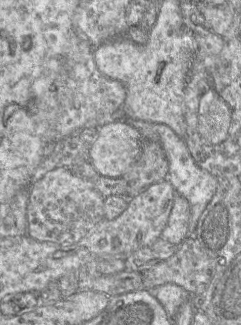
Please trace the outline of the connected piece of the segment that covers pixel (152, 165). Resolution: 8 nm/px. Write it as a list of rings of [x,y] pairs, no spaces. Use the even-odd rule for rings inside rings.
[[[144,140],[141,153],[122,177],[127,181],[127,198],[133,198],[153,183],[167,179],[168,160],[156,141]]]

